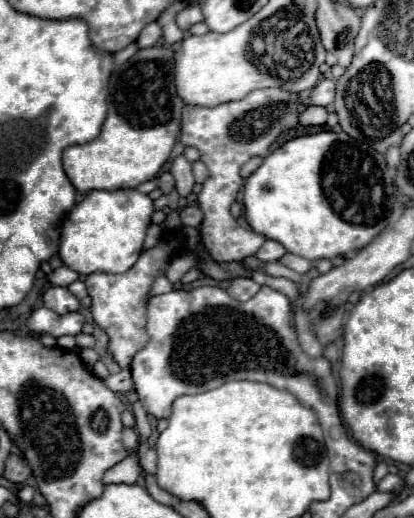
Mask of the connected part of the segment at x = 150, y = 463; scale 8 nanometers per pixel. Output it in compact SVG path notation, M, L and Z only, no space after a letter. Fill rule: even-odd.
M143 441L143 443L139 445L137 453L139 453L141 467L143 467L147 473L155 473L155 471L157 471L157 453L155 453L155 449L153 449L147 441Z

